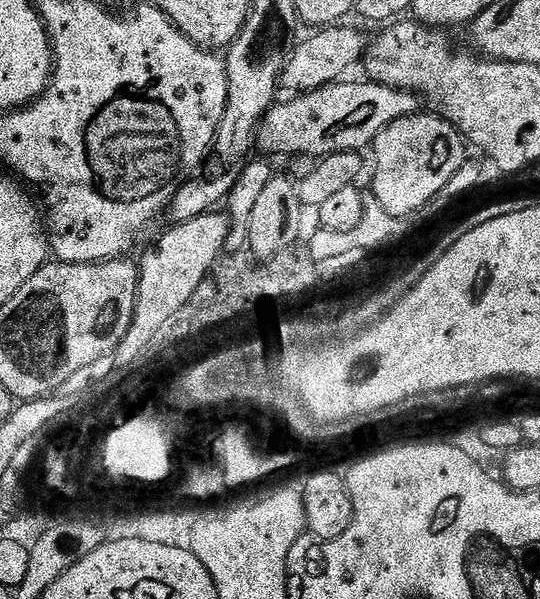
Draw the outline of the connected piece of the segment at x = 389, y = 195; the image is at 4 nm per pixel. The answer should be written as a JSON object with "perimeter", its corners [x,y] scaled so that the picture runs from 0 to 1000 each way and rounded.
{"perimeter":[[[813,190],[785,192],[733,200],[696,225],[696,302],[685,321],[717,357],[756,364],[776,347],[791,349],[863,270],[863,235],[850,217]]]}

